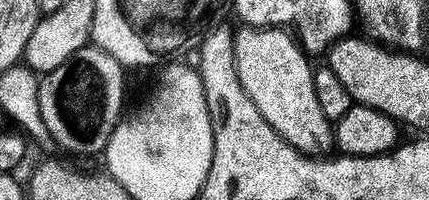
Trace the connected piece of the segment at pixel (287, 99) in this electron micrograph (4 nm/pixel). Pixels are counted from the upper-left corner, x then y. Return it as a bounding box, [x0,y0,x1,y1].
[234,28,332,156]

